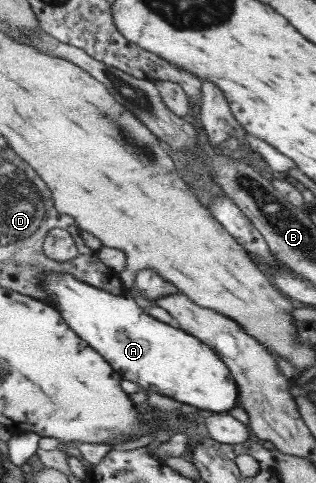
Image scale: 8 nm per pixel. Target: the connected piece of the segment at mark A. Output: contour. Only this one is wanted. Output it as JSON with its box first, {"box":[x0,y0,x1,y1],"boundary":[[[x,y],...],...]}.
{"box":[43,273,240,413],"boundary":[[[56,273],[44,278],[43,288],[51,296],[51,302],[50,300],[47,302],[58,309],[72,330],[104,355],[104,358],[120,371],[124,379],[138,382],[143,388],[183,404],[214,413],[225,413],[226,410],[232,410],[240,404],[239,385],[220,355],[203,339],[196,338],[196,335],[190,331],[182,330],[176,323],[160,322],[154,316],[150,316],[147,310],[140,308],[130,290],[127,289],[122,294],[112,294],[96,286],[90,286],[86,282],[80,282],[72,274]]]}

